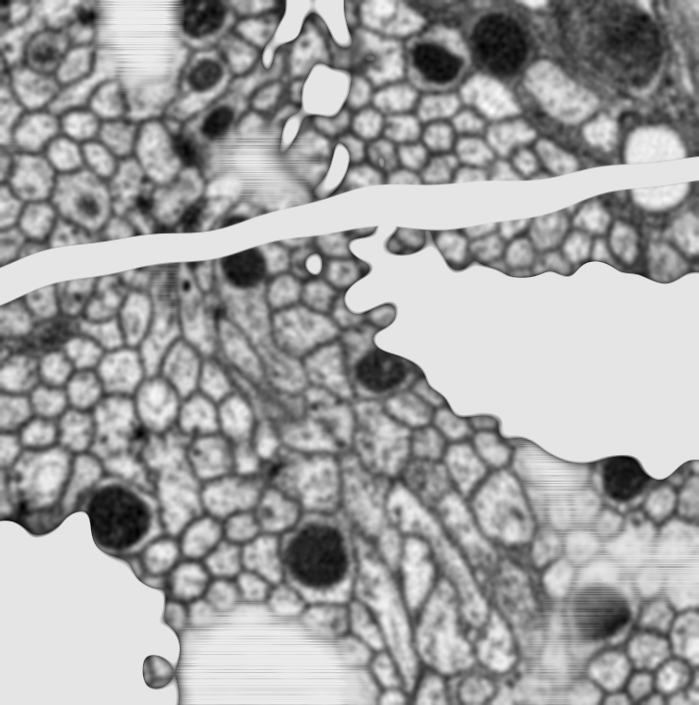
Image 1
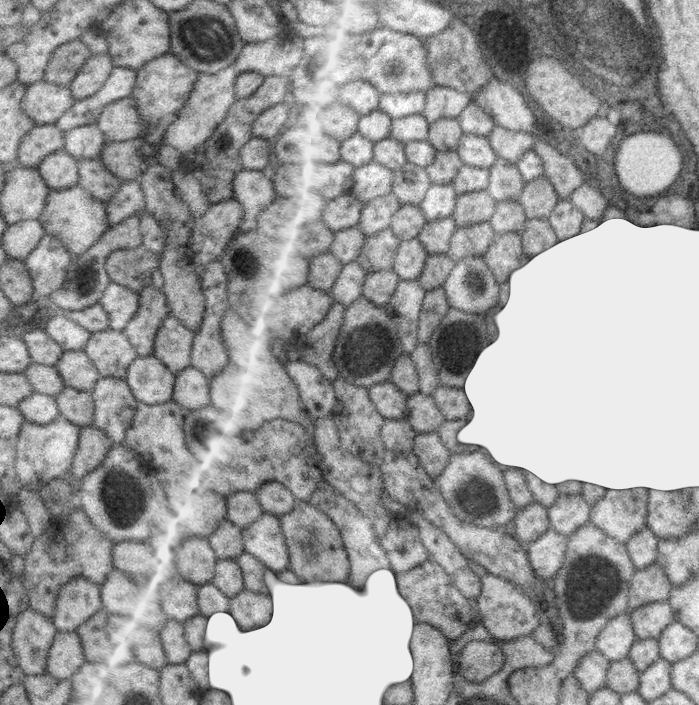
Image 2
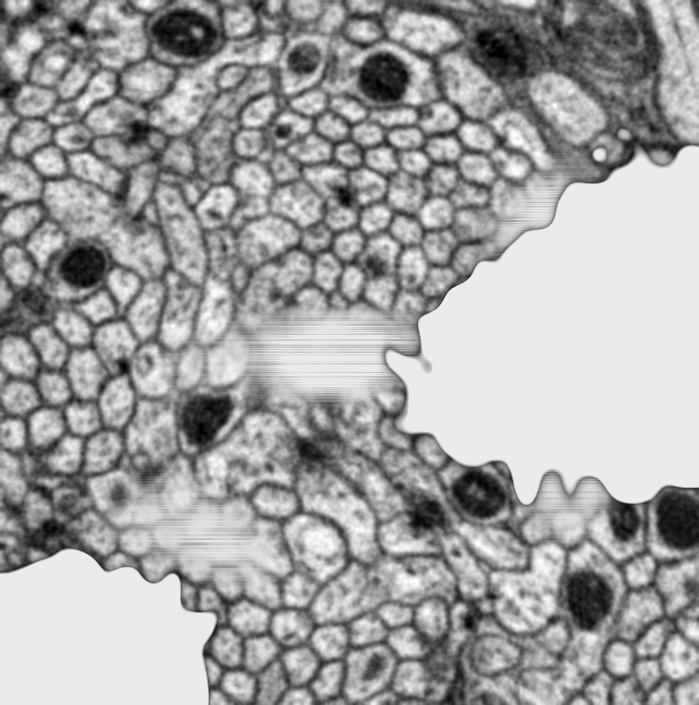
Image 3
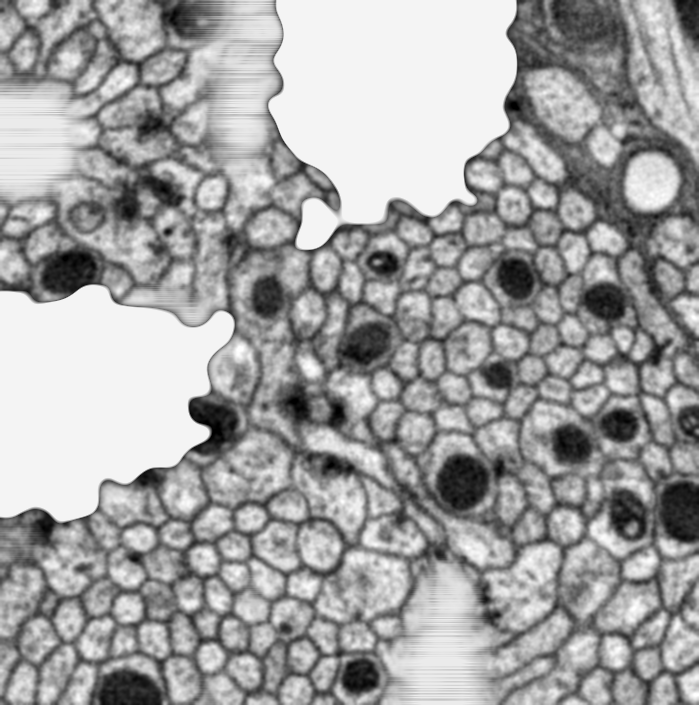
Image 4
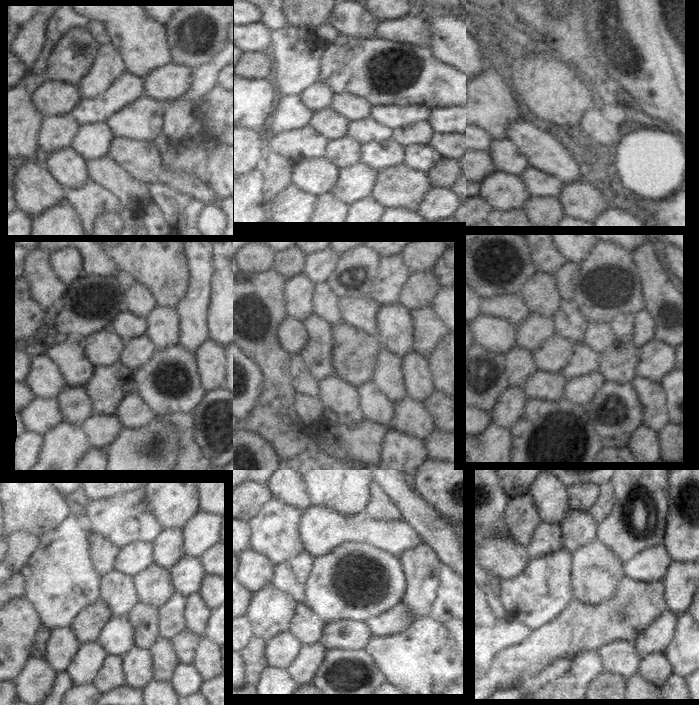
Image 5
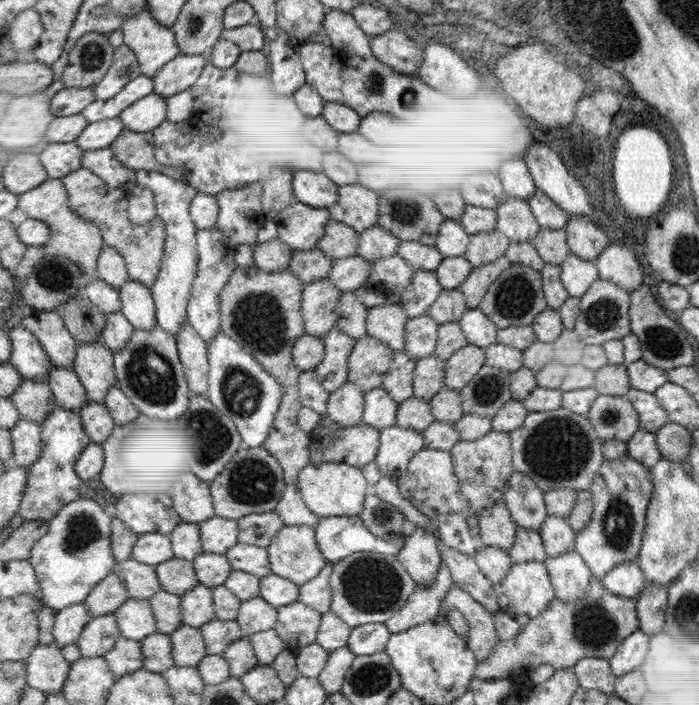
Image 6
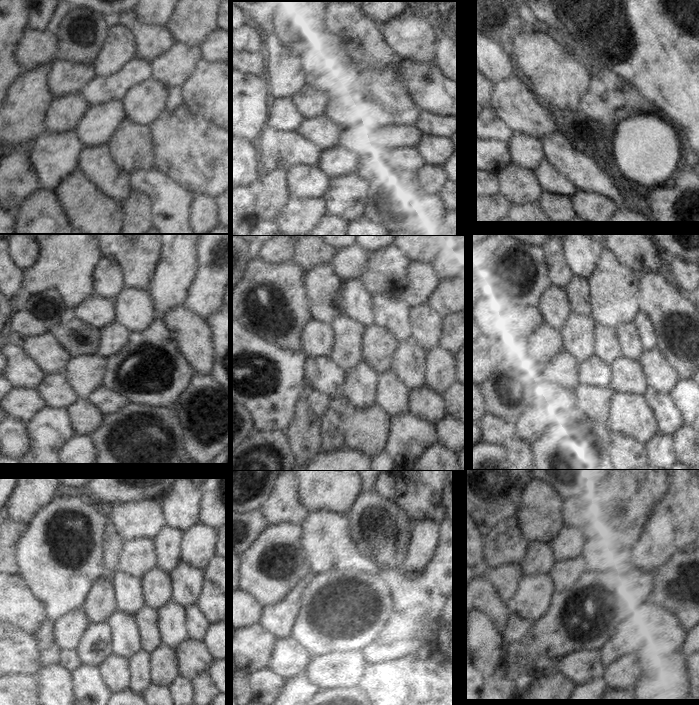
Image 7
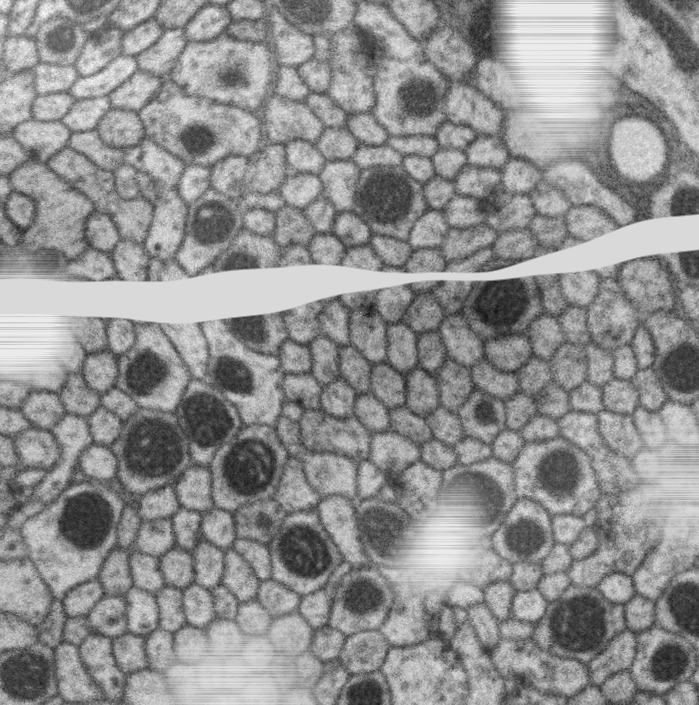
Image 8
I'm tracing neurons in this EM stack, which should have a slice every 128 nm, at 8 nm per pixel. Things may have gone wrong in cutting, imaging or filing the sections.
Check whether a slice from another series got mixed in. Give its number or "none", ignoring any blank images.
none

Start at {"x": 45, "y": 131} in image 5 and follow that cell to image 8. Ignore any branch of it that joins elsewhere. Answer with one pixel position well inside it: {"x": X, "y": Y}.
{"x": 49, "y": 107}

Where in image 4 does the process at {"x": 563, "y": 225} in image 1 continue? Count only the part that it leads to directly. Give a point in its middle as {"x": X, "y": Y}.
{"x": 548, "y": 227}

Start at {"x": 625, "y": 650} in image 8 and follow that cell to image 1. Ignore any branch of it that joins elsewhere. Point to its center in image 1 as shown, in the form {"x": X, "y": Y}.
{"x": 646, "y": 650}

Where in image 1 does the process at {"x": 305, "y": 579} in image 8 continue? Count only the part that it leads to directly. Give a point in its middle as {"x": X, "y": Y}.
{"x": 262, "y": 554}

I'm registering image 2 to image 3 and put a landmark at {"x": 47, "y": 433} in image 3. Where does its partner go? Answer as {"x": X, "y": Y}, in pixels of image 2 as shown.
{"x": 43, "y": 421}

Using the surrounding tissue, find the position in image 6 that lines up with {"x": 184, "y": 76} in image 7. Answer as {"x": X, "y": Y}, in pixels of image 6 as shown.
{"x": 188, "y": 84}

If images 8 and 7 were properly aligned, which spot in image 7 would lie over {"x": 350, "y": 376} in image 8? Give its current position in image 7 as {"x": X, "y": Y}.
{"x": 371, "y": 358}

